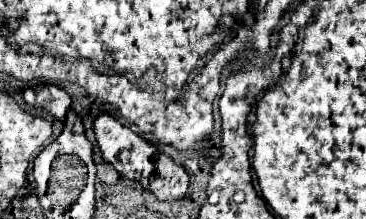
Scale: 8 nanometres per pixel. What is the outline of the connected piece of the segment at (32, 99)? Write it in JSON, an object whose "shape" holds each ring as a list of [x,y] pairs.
{"shape":[[[34,84],[24,90],[24,100],[36,108],[40,104],[42,110],[48,110],[58,120],[66,118],[72,104],[70,96],[56,84]]]}

